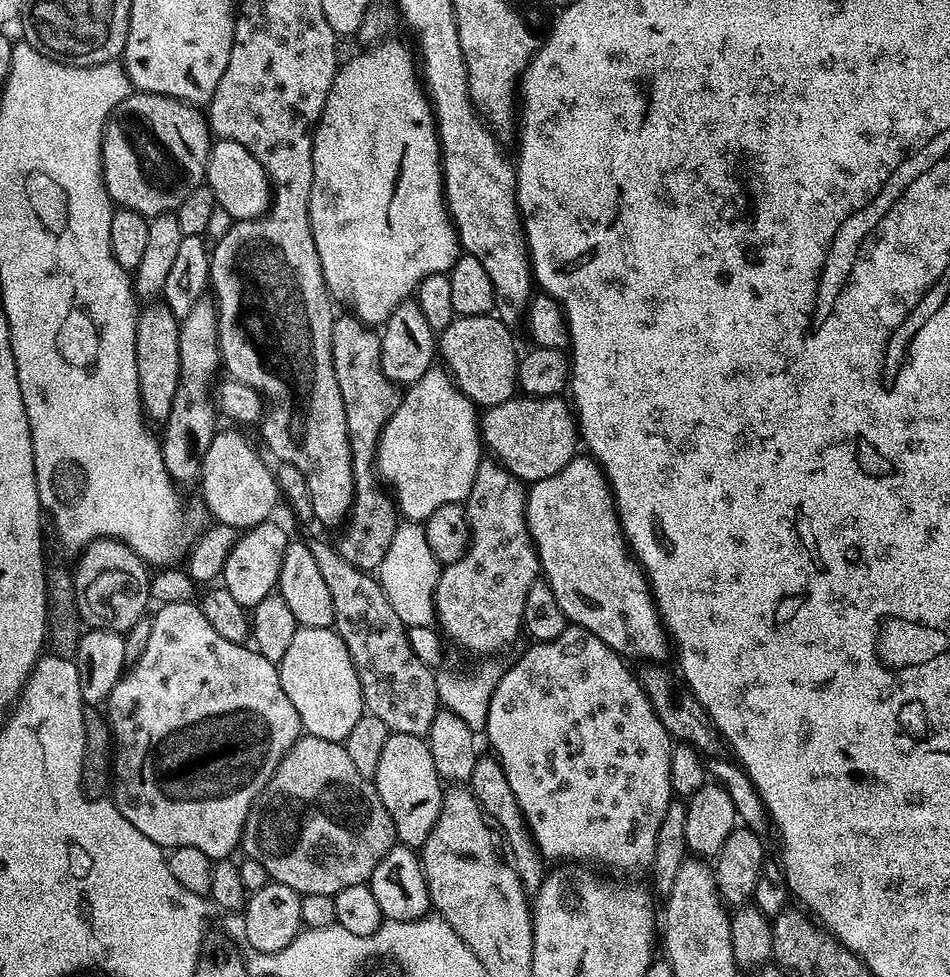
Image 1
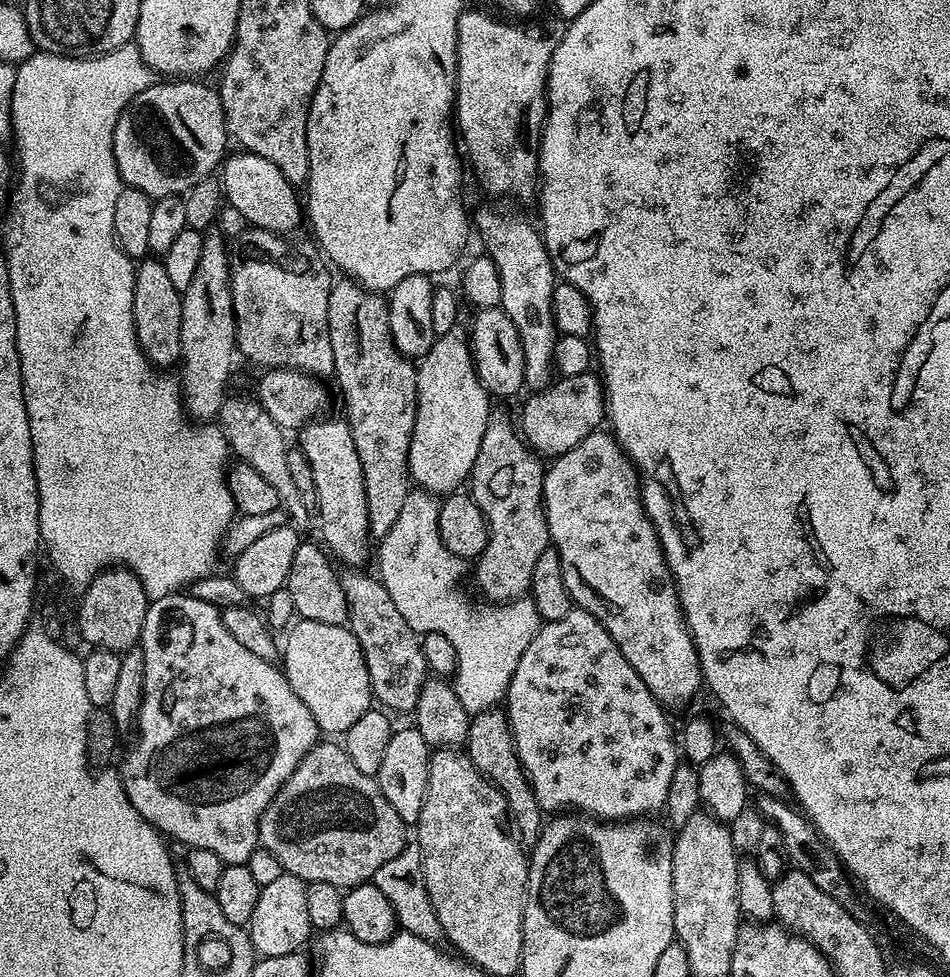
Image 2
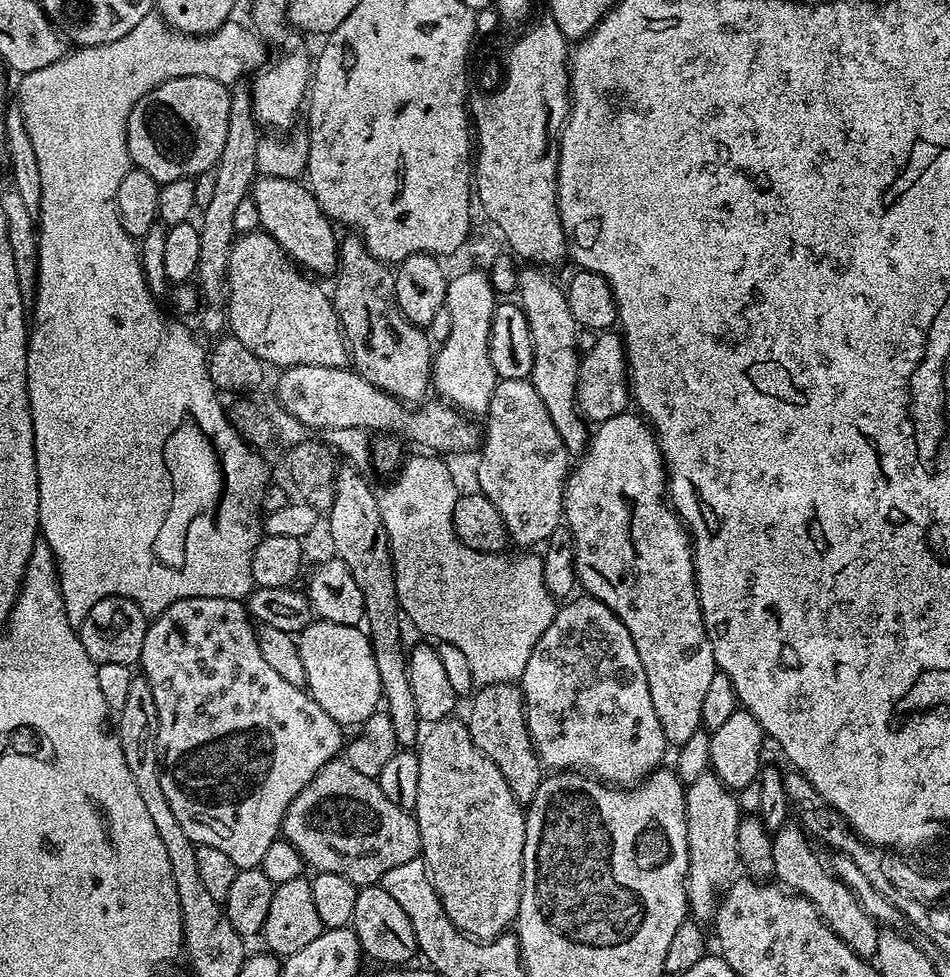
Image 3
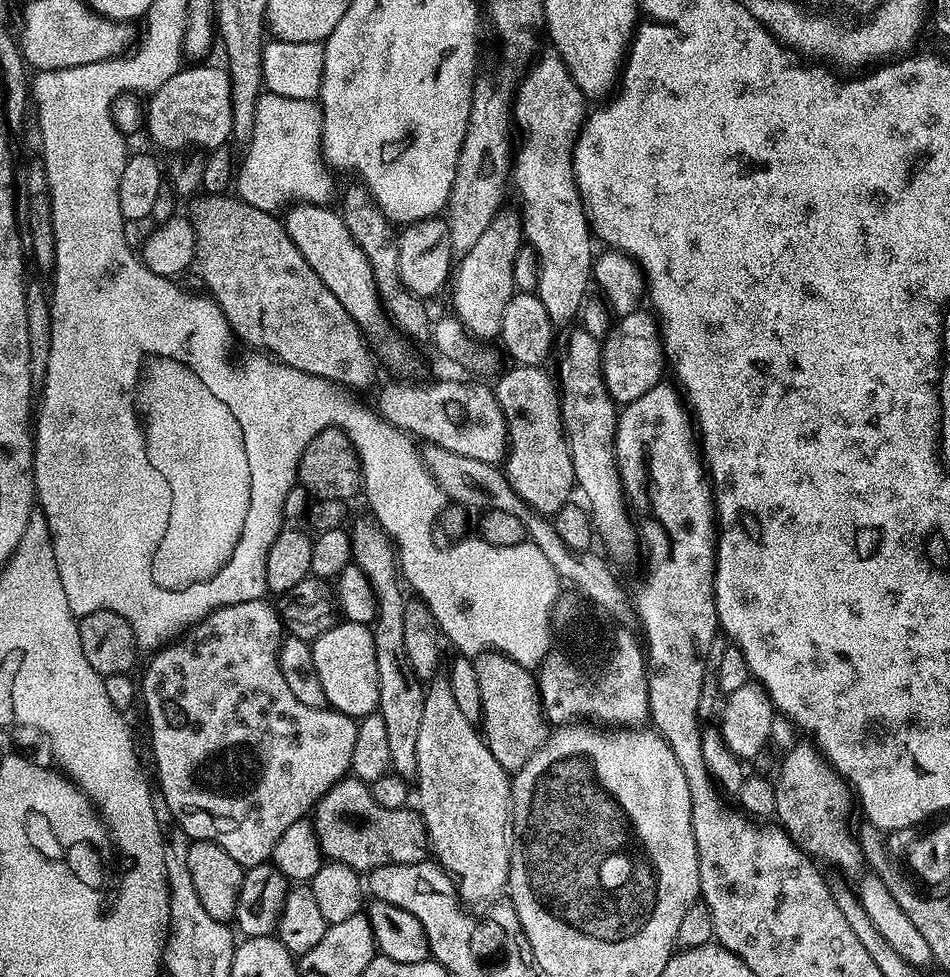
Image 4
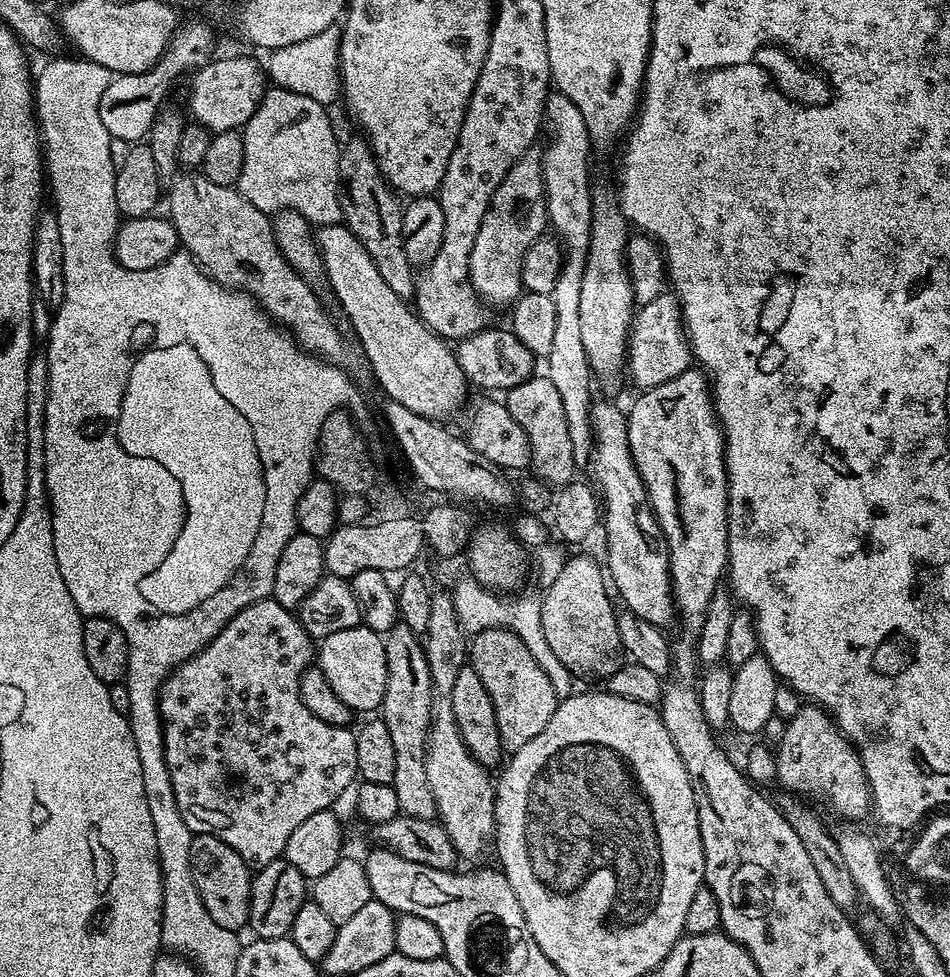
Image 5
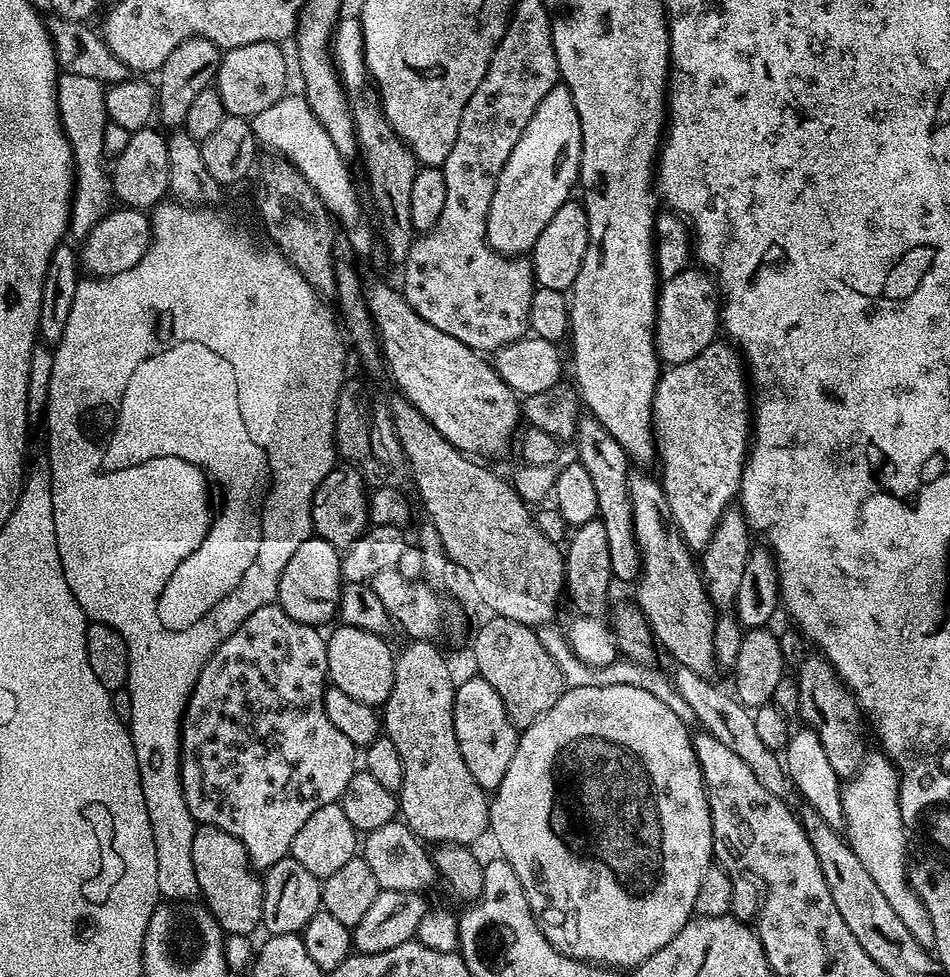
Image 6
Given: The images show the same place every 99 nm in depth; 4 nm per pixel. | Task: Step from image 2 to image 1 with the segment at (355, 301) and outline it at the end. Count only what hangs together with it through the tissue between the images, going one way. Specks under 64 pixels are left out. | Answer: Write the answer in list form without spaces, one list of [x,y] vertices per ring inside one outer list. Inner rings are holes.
[[[337,315],[332,321],[332,361],[334,362],[334,378],[338,378],[338,390],[342,390],[342,406],[346,406],[346,426],[352,455],[354,490],[351,511],[346,517],[346,523],[339,529],[341,530],[340,541],[335,541],[334,547],[340,552],[342,558],[350,562],[350,565],[371,573],[379,569],[382,558],[386,558],[386,550],[390,550],[390,542],[394,542],[394,530],[398,523],[396,502],[386,491],[376,470],[376,447],[386,422],[390,422],[394,410],[400,404],[402,392],[390,378],[386,378],[382,370],[379,335],[369,325],[362,323],[357,316],[343,315]]]

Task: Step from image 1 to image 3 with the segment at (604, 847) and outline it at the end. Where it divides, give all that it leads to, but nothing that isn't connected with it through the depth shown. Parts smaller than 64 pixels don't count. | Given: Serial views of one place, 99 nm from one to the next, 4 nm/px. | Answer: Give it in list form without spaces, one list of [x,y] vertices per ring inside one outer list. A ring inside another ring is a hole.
[[[580,594],[569,599],[563,606],[557,607],[554,622],[550,622],[546,634],[542,634],[542,638],[538,638],[538,646],[534,646],[534,650],[530,650],[530,662],[526,662],[526,670],[520,676],[518,687],[524,696],[524,713],[530,730],[530,738],[536,748],[536,755],[539,756],[540,763],[545,769],[582,772],[591,774],[595,779],[606,784],[631,786],[639,784],[645,776],[649,776],[661,767],[663,760],[660,759],[664,756],[666,741],[662,722],[658,722],[658,714],[654,714],[654,702],[650,698],[646,670],[642,670],[642,658],[638,658],[638,650],[634,650],[634,638],[630,638],[630,630],[626,630],[626,626],[614,614],[614,610],[610,610],[610,606],[598,602],[593,596]]]

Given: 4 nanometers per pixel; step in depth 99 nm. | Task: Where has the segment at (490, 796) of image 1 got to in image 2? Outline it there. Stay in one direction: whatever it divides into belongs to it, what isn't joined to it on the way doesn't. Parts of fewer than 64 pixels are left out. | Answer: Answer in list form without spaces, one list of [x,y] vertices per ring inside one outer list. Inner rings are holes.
[[[503,711],[477,712],[469,719],[466,755],[480,772],[480,775],[492,781],[497,790],[504,795],[504,800],[508,804],[507,819],[510,821],[521,845],[531,846],[535,844],[536,839],[540,837],[542,827],[542,819],[540,820],[542,809],[534,798],[532,788],[528,784],[528,777],[524,775],[517,761]]]

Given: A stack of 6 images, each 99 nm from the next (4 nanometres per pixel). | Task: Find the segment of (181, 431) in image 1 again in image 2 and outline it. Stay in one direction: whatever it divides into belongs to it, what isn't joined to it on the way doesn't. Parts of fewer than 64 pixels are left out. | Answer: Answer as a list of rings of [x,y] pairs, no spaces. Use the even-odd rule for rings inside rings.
[[[219,230],[203,233],[202,252],[198,267],[190,286],[182,290],[181,352],[178,361],[178,383],[182,389],[182,403],[185,413],[196,422],[212,422],[217,419],[219,408],[226,399],[228,379],[232,376],[232,355],[237,355],[236,315],[232,302],[232,260],[228,256],[229,241]]]

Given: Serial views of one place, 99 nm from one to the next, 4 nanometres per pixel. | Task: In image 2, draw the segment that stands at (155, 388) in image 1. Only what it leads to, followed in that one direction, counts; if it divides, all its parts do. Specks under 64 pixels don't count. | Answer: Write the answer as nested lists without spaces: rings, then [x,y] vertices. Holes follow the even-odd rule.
[[[147,256],[135,267],[134,320],[135,334],[144,357],[153,367],[166,370],[179,361],[181,352],[181,291],[170,281],[163,261]]]

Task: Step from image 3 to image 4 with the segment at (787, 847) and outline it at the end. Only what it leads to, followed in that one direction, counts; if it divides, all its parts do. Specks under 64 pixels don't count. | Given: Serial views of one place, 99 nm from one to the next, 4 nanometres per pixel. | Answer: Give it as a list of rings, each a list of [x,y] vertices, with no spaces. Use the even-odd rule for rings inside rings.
[[[811,743],[796,744],[784,758],[782,756],[774,783],[775,819],[805,855],[821,865],[840,864],[843,860],[852,860],[858,856],[857,841],[853,837],[851,840],[844,829],[852,808],[854,812],[854,793]]]

